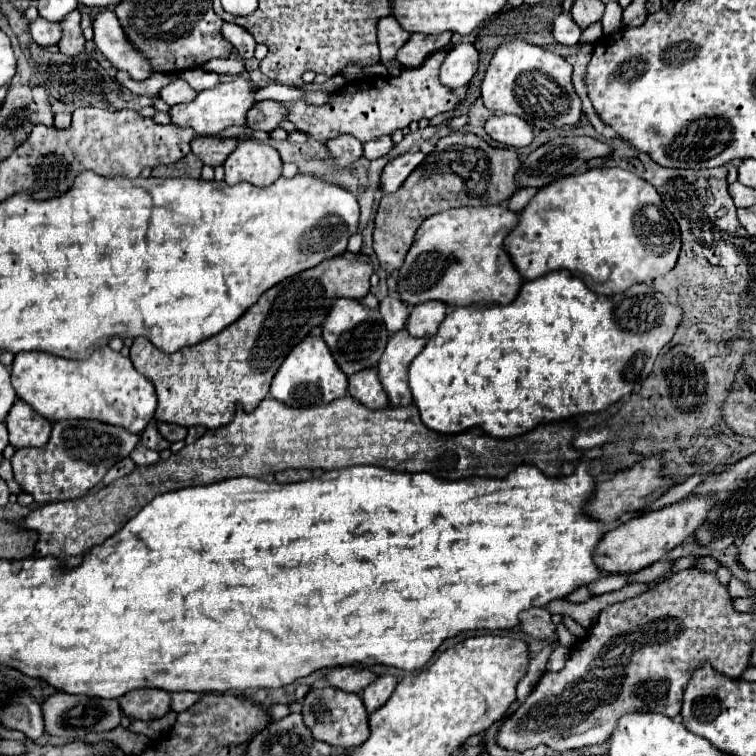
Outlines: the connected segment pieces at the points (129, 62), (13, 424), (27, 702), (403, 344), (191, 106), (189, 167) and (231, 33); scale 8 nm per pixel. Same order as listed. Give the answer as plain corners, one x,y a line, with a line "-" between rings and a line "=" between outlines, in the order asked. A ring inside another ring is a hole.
103,9
95,21
93,21
93,33
95,33
95,45
97,49
121,71
127,71
135,81
145,81
149,75
153,75
151,65
143,55
139,55
127,39
123,39
123,29
119,27
119,21
115,19
113,9
=
21,399
11,407
5,425
9,429
9,443
13,447
43,447
51,435
51,423
35,413
=
23,691
11,697
11,703
1,711
1,721
5,729
21,731
31,741
37,741
43,735
41,705
=
399,331
389,339
379,361
379,379
389,395
391,405
409,405
413,401
407,381
407,369
415,355
423,351
425,343
425,339
411,337
407,331
=
235,77
235,79
229,81
229,83
219,83
219,85
213,87
213,89
201,91
195,101
191,101
191,103
187,103
187,105
173,105
173,107
169,109
171,123
177,125
177,127
193,127
199,135
219,133
221,129
231,127
231,125
245,125
245,115
247,115
247,111
251,109
251,105
255,103
255,101
253,101
255,91
251,91
251,85
253,85
253,83
251,83
249,79
=
189,153
183,159
179,159
179,163
155,167
151,175
153,177
201,177
201,169
203,163
193,153
=
223,23
223,25
221,25
221,35
223,35
227,41
233,43
233,47
237,49
237,53
239,53
243,59
253,57
253,51
255,51
255,45
257,45
257,43
255,43
253,35
251,35
247,29
243,29
243,27
235,25
235,23

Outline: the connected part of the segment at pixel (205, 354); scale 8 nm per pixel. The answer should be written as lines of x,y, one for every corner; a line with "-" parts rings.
345,251
277,283
247,309
241,319
199,345
177,353
163,353
145,337
137,337
131,345
131,361
157,391
155,421
219,429
233,419
237,403
241,403
245,411
253,411
269,395
271,379
289,351
305,339
313,327
325,321
335,299
363,299
369,293
371,275
373,265
363,253

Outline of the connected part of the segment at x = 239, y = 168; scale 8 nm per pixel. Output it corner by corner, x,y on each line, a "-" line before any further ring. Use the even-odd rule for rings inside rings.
255,139
241,141
223,163
227,185
241,181
267,187
281,177
281,157
277,149

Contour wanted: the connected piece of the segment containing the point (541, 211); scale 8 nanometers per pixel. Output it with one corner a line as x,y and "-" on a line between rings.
619,167
589,169
541,187
535,199
531,199
531,203
527,203
527,207
519,213
517,227
509,231
507,239
503,241
503,249
509,253
517,273
525,281
537,279
549,271
567,269
599,295
615,295
635,283
669,273
677,263
679,247
681,237
677,221
663,205
655,187
643,177

